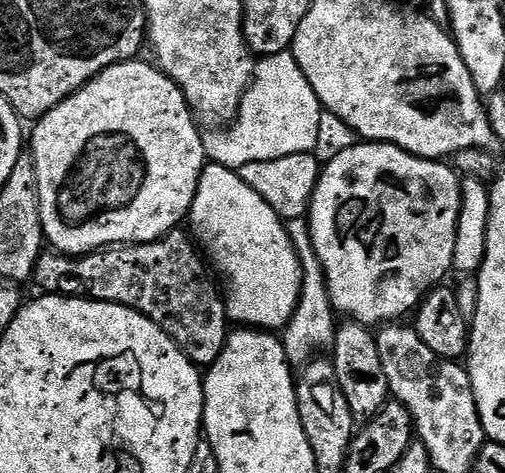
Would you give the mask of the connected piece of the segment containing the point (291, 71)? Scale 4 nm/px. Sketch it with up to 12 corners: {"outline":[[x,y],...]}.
{"outline":[[293,53],[254,67],[217,165],[317,151],[323,104]]}

